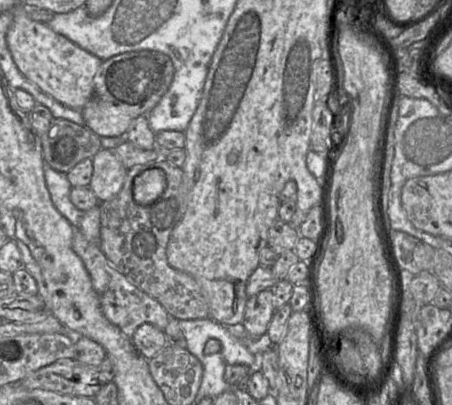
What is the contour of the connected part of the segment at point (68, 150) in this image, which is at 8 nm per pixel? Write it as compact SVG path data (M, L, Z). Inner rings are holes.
M53 118L41 135L43 158L54 170L68 174L79 162L101 149L101 137L85 125Z

